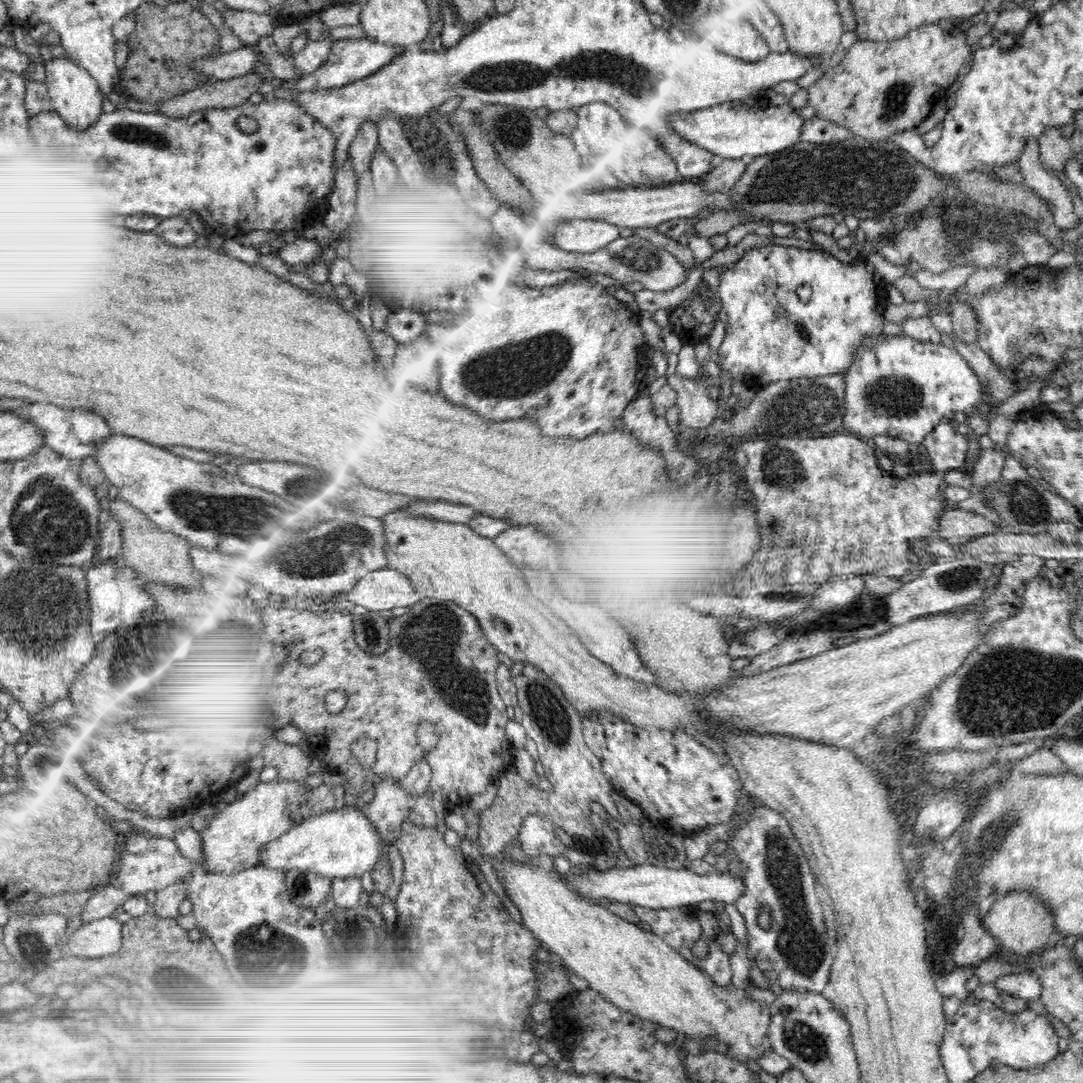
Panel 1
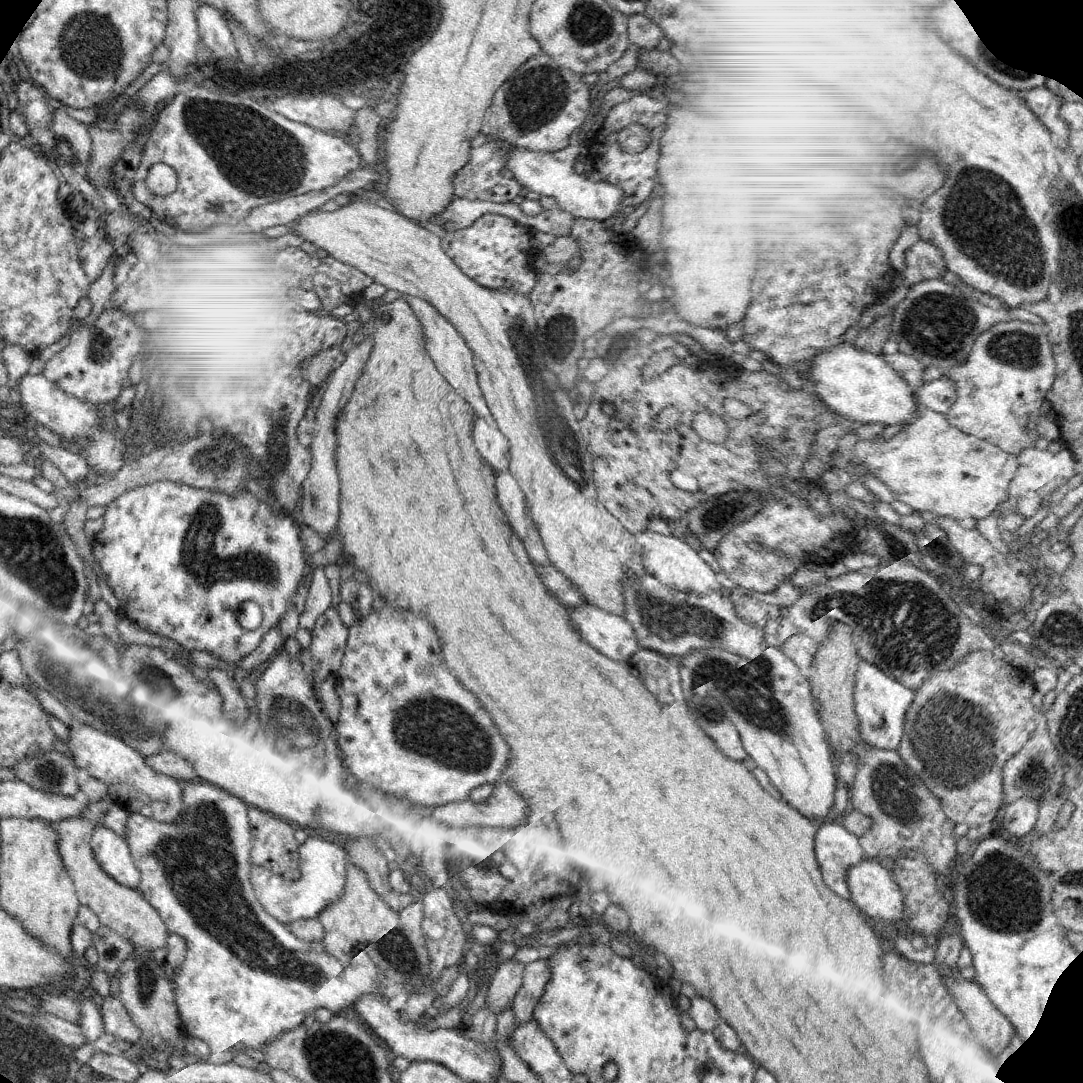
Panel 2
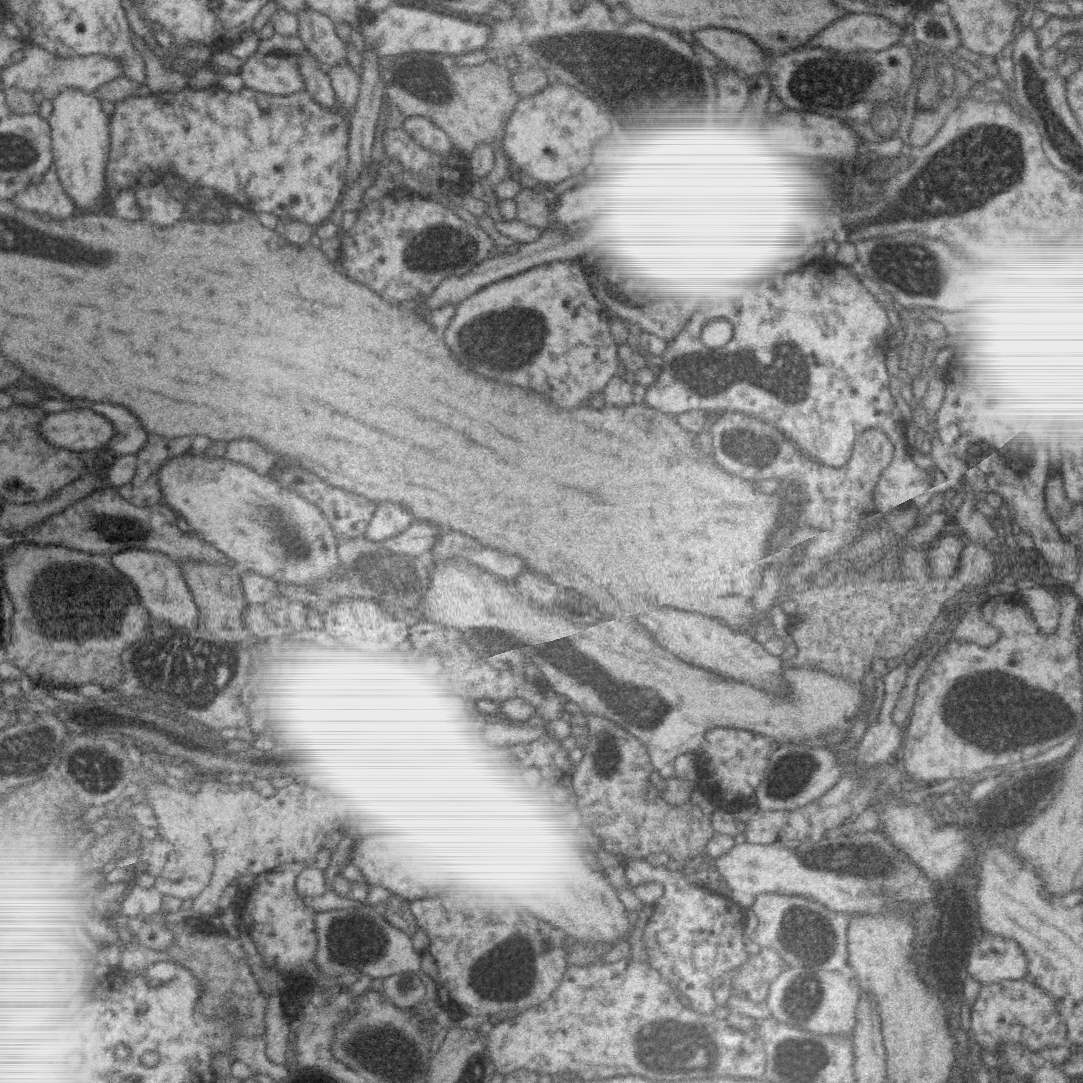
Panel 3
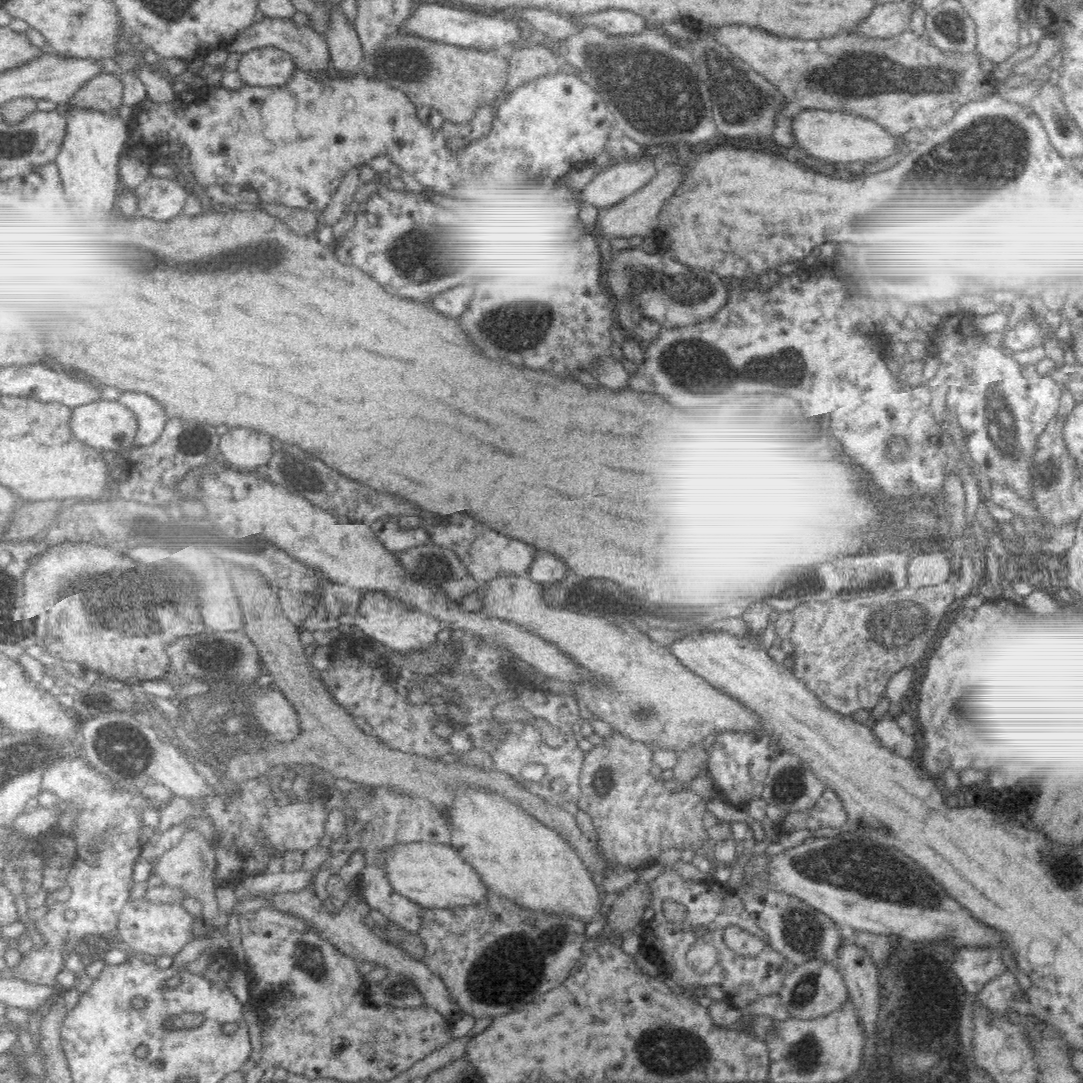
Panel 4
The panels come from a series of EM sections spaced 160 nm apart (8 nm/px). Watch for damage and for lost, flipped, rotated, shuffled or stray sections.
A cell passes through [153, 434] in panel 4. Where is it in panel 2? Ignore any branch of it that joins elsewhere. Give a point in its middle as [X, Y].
[833, 847]

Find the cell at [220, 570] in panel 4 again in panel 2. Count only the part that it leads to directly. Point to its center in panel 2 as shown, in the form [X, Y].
[880, 701]

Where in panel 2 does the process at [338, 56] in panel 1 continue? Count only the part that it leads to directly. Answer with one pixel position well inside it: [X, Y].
[449, 1047]

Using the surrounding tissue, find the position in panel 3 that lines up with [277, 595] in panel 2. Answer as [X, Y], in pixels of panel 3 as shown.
[693, 364]

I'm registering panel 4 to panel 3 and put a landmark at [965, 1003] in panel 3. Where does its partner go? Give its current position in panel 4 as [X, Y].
[963, 1007]

